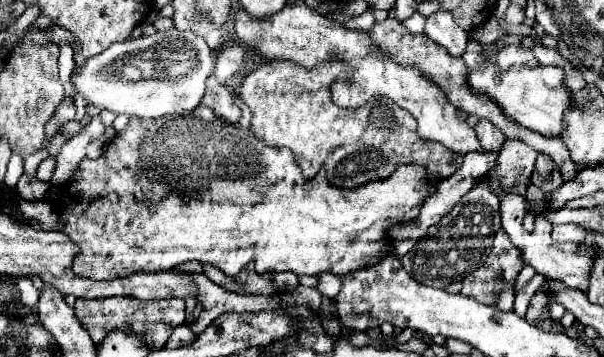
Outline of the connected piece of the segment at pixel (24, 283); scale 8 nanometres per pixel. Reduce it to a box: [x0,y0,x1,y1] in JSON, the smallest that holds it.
[16,277,39,308]

